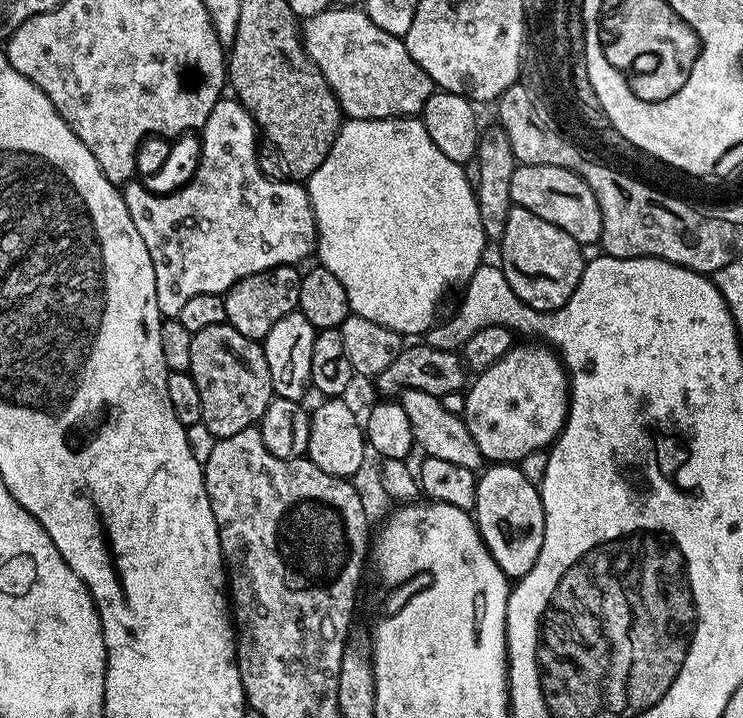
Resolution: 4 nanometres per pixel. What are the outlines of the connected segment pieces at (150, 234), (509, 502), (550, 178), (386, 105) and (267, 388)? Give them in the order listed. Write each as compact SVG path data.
M222 98L216 103L214 110L210 110L210 118L206 118L202 129L200 164L197 166L197 172L191 181L175 192L168 192L164 195L151 192L143 183L136 183L129 182L123 185L122 191L126 202L126 210L130 210L130 218L134 221L134 227L138 229L138 234L142 234L142 242L146 242L146 250L150 250L150 262L154 262L154 286L156 287L158 310L161 317L179 317L184 303L190 298L195 298L197 294L223 294L250 274L258 274L262 270L270 270L283 264L299 265L301 263L299 260L304 260L311 252L313 255L317 251L316 219L314 218L312 203L308 197L307 187L295 180L274 180L261 170L258 155L257 126L243 104L235 98L229 98L229 100L228 98Z
M493 463L479 473L476 481L476 506L474 509L476 528L484 540L484 545L490 550L494 562L498 562L504 575L509 578L525 576L530 570L530 566L534 566L534 562L542 550L542 538L544 537L544 507L539 487L533 481L531 484L527 474L520 468L523 467L516 464Z
M517 163L510 178L510 198L515 207L530 210L530 214L538 214L538 218L558 226L558 230L566 230L566 234L570 234L570 238L574 238L582 246L595 245L599 241L602 234L602 214L598 210L598 202L584 179L562 166Z
M359 7L314 13L303 21L302 39L306 54L322 70L349 120L419 117L434 91L430 74L410 58L403 39L376 26Z
M226 322L192 333L188 373L194 378L194 386L198 386L202 402L200 423L217 438L230 438L238 430L253 427L274 399L263 343L238 334Z

